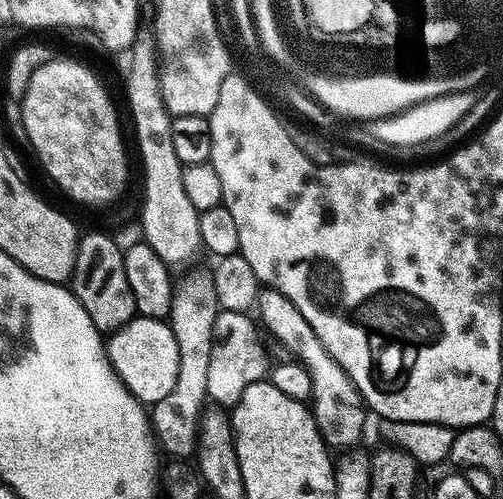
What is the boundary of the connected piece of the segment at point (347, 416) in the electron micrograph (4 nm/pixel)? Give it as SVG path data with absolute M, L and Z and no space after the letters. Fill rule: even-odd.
M263 287L256 298L255 313L260 313L258 322L265 331L268 330L277 338L279 345L289 350L293 359L299 360L310 372L312 381L312 397L310 409L316 418L316 426L320 429L320 435L324 437L324 445L328 448L340 446L339 448L353 447L364 434L364 414L366 407L364 398L358 392L356 385L350 380L350 376L326 352L322 340L314 336L314 328L306 324L306 316L272 287Z

